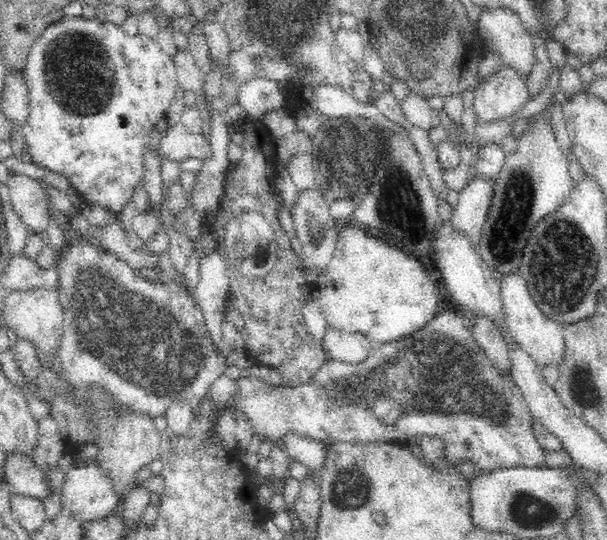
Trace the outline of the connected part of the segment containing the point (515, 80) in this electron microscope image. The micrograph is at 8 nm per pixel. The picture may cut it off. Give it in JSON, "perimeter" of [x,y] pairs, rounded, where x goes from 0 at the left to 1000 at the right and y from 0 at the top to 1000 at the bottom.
{"perimeter":[[[835,122],[797,146],[779,176],[783,211],[796,230],[852,213],[871,185],[867,143]]]}

